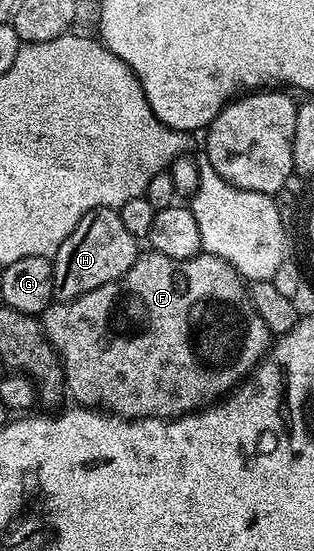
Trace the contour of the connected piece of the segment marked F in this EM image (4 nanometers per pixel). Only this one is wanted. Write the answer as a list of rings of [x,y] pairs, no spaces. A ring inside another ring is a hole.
[[[152,250],[142,251],[131,266],[131,270],[127,270],[127,274],[74,300],[50,304],[40,317],[40,322],[45,328],[45,337],[53,343],[53,349],[61,357],[61,369],[65,371],[65,387],[68,395],[70,397],[73,395],[78,405],[104,410],[126,420],[146,420],[148,416],[176,418],[220,401],[252,373],[264,360],[266,352],[271,347],[271,333],[249,301],[246,281],[231,265],[223,262],[223,258],[208,254],[192,256],[189,260],[176,260]]]

